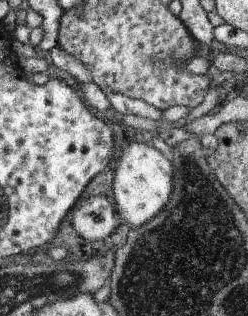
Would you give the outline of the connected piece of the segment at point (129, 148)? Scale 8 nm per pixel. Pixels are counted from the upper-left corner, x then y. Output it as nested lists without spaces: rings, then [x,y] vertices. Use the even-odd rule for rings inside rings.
[[[147,137],[131,141],[121,150],[113,170],[112,192],[115,212],[131,226],[139,226],[155,216],[169,200],[172,188],[172,166],[164,153],[155,149]]]

